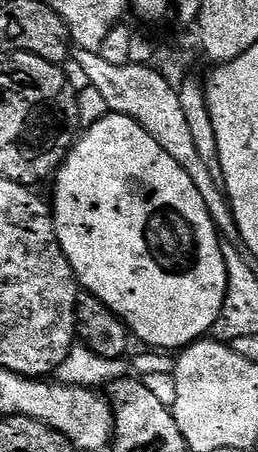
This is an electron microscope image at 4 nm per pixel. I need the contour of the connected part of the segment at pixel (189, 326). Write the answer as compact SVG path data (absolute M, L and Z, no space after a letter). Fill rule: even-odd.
M109 113L99 123L88 126L76 138L75 144L69 150L64 161L61 162L61 168L55 174L57 186L53 189L53 201L51 200L51 216L53 219L53 230L57 233L57 242L67 259L67 263L73 269L73 275L77 278L77 284L88 296L94 297L96 301L102 304L114 313L119 320L127 326L130 334L142 341L142 346L148 347L153 351L169 351L165 349L174 349L180 351L186 345L191 345L195 341L200 341L206 336L205 333L214 328L217 322L217 316L221 313L222 303L226 291L226 267L224 264L224 254L221 246L217 226L214 225L211 215L205 206L206 194L197 190L198 182L183 171L169 155L139 127L139 123L130 117L124 117L118 113Z

